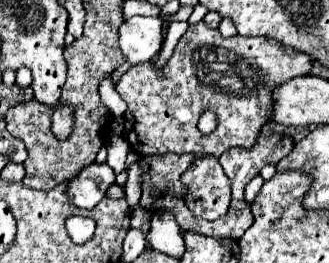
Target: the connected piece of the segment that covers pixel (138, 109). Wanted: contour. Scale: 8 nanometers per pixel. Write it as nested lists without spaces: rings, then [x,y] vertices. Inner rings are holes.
[[[204,21],[190,25],[190,29],[180,37],[172,57],[164,67],[156,67],[154,61],[134,65],[130,71],[126,71],[120,77],[120,83],[116,83],[116,91],[120,97],[128,103],[128,109],[124,113],[124,135],[132,149],[138,155],[160,155],[160,153],[194,153],[196,159],[183,173],[181,181],[186,185],[186,207],[200,219],[214,221],[222,217],[230,207],[230,181],[226,179],[218,157],[232,149],[232,147],[252,147],[256,143],[260,127],[270,119],[272,113],[272,99],[270,93],[280,83],[298,77],[308,75],[312,69],[312,59],[300,51],[292,51],[292,47],[280,45],[276,39],[268,37],[242,37],[234,35],[230,39],[224,39],[218,29],[206,27]],[[204,111],[212,111],[216,115],[216,129],[208,135],[204,135],[196,125]]]

